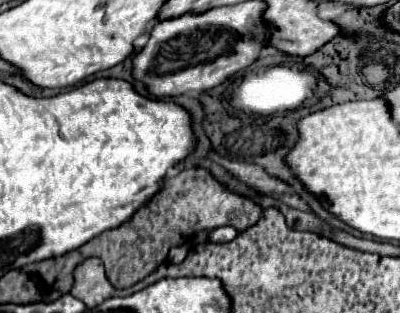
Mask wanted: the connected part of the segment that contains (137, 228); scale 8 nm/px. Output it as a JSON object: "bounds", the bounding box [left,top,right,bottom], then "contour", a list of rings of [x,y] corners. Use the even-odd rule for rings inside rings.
{"bounds":[26,169,264,293],"contour":[[[184,169],[174,179],[166,179],[166,187],[162,189],[162,195],[156,195],[142,211],[136,211],[134,219],[124,223],[118,229],[110,229],[86,245],[68,251],[60,257],[36,261],[26,267],[28,273],[40,275],[46,285],[52,289],[58,289],[62,293],[68,293],[74,283],[74,269],[88,257],[100,257],[106,275],[114,287],[130,287],[144,279],[146,275],[154,273],[158,265],[162,265],[168,257],[170,247],[176,247],[184,241],[184,235],[192,237],[202,229],[216,229],[222,225],[232,225],[238,231],[244,231],[246,227],[252,227],[260,217],[264,209],[238,193],[232,193],[224,183],[220,183],[208,169]]]}

